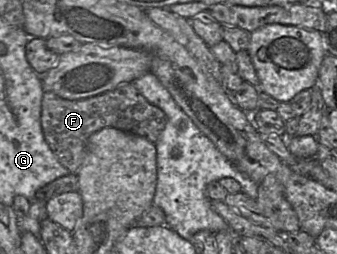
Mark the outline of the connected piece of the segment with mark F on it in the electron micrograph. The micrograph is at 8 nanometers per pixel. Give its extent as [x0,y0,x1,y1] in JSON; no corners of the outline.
[41,83,167,175]

